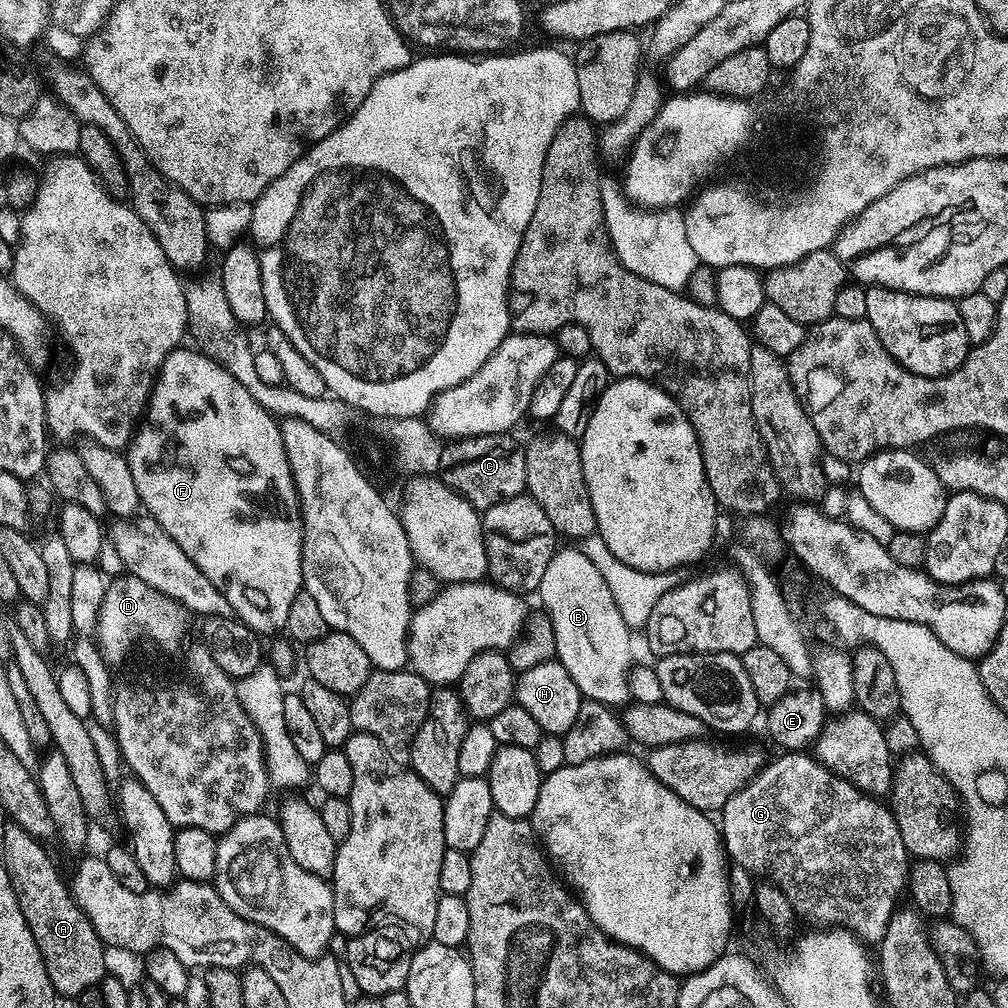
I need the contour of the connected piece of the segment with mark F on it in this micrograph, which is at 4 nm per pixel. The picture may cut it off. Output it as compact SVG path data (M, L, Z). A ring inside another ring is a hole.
M181 346L175 348L162 362L160 373L156 375L156 384L152 388L152 397L148 400L146 419L137 427L127 449L130 474L134 474L134 482L138 485L138 498L143 511L151 516L154 522L162 526L166 532L182 548L190 561L194 562L202 573L206 574L214 586L230 602L235 619L258 634L281 631L286 618L290 614L290 606L294 598L302 591L302 534L304 523L300 517L300 499L294 486L294 478L290 474L290 462L286 458L286 448L282 446L282 436L277 417L267 412L257 400L230 374L219 360L211 360L204 352L195 352L192 348Z

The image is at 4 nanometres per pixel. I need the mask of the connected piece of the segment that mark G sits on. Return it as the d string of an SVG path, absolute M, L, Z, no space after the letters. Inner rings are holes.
M788 750L777 760L769 759L760 773L738 794L734 794L724 803L718 813L718 827L720 839L724 842L724 851L732 864L744 866L749 873L761 881L778 886L786 898L790 898L790 906L794 906L797 917L801 921L809 920L812 926L823 926L828 930L843 930L851 933L857 940L868 946L879 945L880 939L886 934L886 926L896 911L900 895L904 896L908 887L908 870L910 857L906 846L902 842L902 834L898 834L898 822L892 817L892 809L887 803L881 802L877 797L855 788L849 780L844 780L828 768L823 768L819 760L800 750Z

